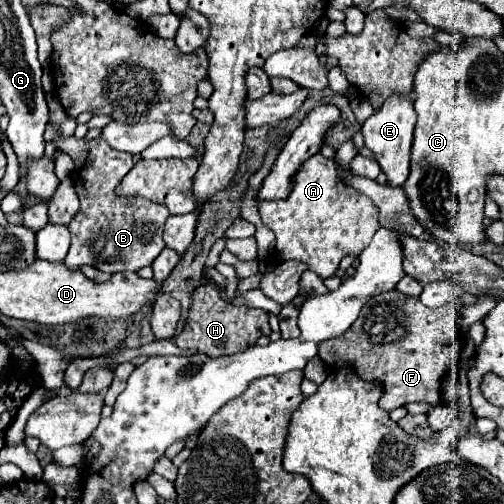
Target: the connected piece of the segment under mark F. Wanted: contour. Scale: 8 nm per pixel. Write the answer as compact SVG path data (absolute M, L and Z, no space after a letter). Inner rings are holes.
M397 289L371 297L361 309L361 317L347 329L345 335L321 341L319 357L331 367L355 367L361 377L377 379L385 385L385 393L379 405L387 411L413 403L427 401L439 403L441 377L457 359L457 305L449 303L441 309L429 309L421 305L419 297L405 295ZM415 335L425 335L425 341L415 341Z

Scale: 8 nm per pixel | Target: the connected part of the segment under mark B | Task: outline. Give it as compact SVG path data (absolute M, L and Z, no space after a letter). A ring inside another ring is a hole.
M47 125L45 131L45 139L53 141L57 145L57 149L65 151L71 155L71 159L75 161L75 171L71 175L75 189L77 189L77 197L81 201L81 209L77 211L77 215L73 217L73 221L69 223L69 231L71 231L71 247L69 253L65 257L65 265L69 269L79 269L81 265L93 265L105 273L117 273L117 271L139 271L145 265L153 263L153 257L157 257L161 253L161 249L165 247L161 235L163 235L163 223L169 217L169 211L165 205L161 203L153 203L153 201L145 201L145 199L121 199L115 195L115 187L117 183L123 179L123 175L133 167L133 159L129 153L121 153L117 149L111 149L103 139L93 139L89 143L85 143L83 139L77 141L75 137L69 139L59 139L57 131L51 129Z

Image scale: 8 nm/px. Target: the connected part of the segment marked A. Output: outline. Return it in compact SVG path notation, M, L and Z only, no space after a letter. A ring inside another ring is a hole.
M313 155L301 165L301 173L293 177L293 193L285 201L261 201L259 217L277 237L273 259L277 263L297 259L321 279L335 277L341 259L359 255L379 229L377 209L369 197L349 193L339 179L335 161L323 155Z

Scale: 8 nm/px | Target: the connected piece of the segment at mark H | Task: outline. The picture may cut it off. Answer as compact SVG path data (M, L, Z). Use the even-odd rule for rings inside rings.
M205 283L199 285L191 295L191 307L181 333L175 337L175 345L179 349L197 349L209 357L221 357L253 347L261 335L271 335L267 313L263 309L231 305L219 297L213 283Z

